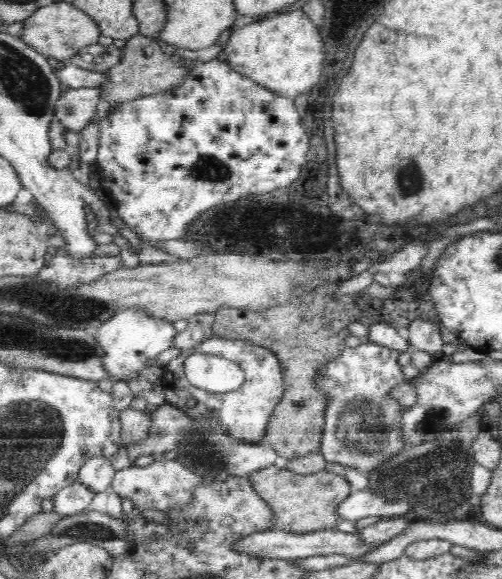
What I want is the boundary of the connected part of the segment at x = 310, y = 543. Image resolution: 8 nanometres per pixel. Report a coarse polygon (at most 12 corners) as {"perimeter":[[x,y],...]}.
{"perimeter":[[337,528],[305,534],[256,532],[236,540],[249,556],[300,560],[356,559],[380,544],[362,544]]}

